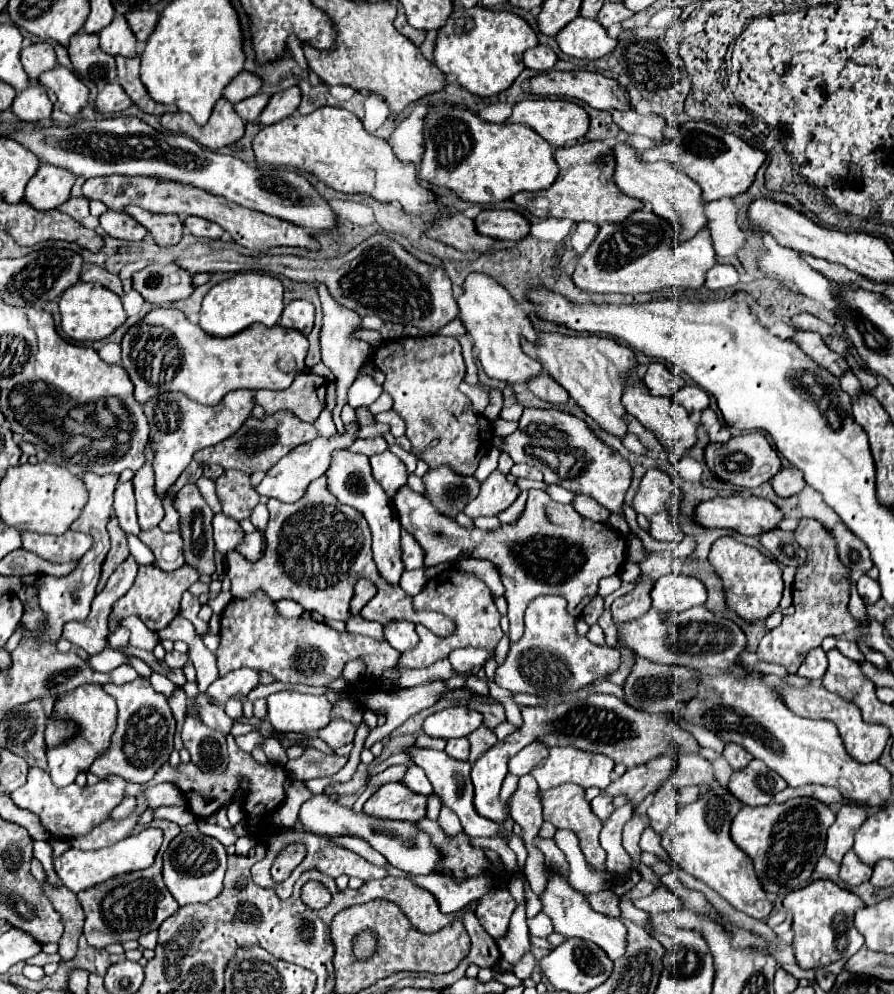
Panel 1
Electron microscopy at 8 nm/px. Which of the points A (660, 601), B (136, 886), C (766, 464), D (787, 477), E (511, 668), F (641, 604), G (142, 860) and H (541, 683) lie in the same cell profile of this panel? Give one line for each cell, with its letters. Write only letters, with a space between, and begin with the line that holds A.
A
B
C
D
E H
F
G

